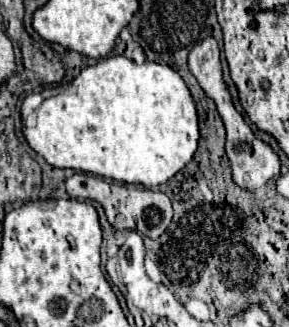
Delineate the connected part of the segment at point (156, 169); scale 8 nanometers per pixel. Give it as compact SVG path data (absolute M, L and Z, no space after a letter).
M111 55L85 67L71 83L59 89L27 95L21 105L21 117L29 147L53 167L77 169L145 187L161 185L181 171L191 161L199 141L197 109L181 75L161 63L145 61L137 65L123 55Z

